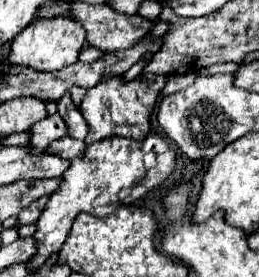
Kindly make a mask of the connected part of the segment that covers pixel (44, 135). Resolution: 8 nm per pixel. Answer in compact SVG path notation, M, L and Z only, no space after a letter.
M54 114L32 126L28 146L32 146L32 150L44 150L50 142L62 138L64 134L66 134L66 124L58 114Z

